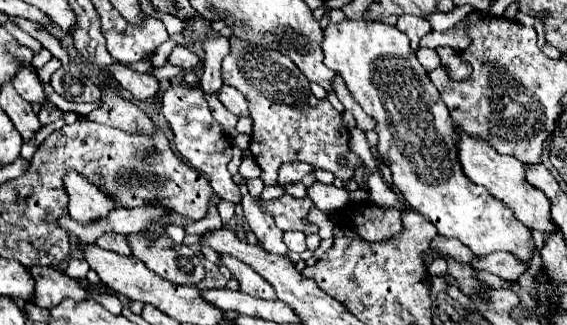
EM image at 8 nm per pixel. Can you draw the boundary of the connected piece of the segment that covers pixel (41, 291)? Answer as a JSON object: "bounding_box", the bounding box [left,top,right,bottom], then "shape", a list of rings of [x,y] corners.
{"bounding_box":[30,269,88,309],"shape":[[[30,269],[36,277],[36,305],[44,309],[56,307],[62,299],[70,297],[74,301],[88,299],[88,291],[78,279],[68,277],[60,269]]]}

